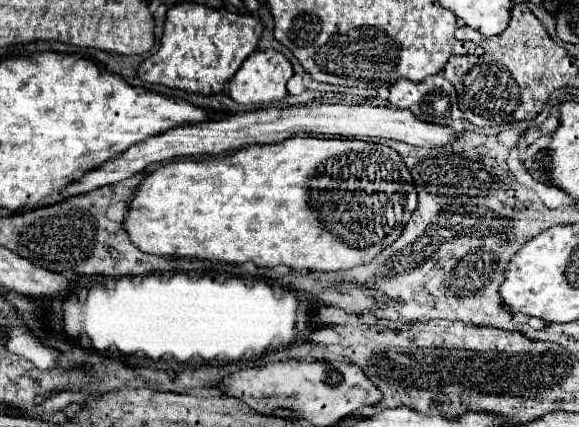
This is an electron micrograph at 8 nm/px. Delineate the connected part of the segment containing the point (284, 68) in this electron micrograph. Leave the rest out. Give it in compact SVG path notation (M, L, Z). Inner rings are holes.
M266 49L266 51L254 51L244 63L242 67L236 71L236 75L228 81L228 95L238 101L238 103L270 103L270 101L278 101L284 99L288 95L286 91L286 83L288 79L294 75L292 63L274 49Z

